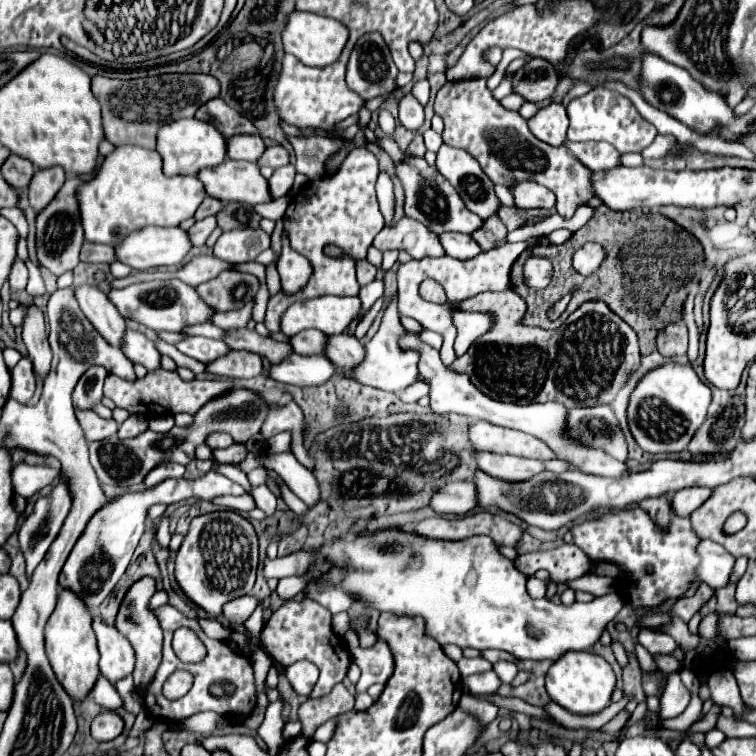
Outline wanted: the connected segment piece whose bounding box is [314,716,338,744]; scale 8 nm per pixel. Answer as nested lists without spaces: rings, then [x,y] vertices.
[[[336,716],[336,718],[330,718],[328,722],[324,722],[324,724],[316,730],[316,736],[314,736],[314,738],[316,738],[318,742],[324,742],[324,744],[326,744],[326,742],[330,742],[332,736],[336,734],[336,728],[338,728],[338,716]]]

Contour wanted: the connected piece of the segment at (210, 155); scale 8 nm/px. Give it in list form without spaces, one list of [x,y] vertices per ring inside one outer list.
[[[184,118],[184,120],[176,120],[168,126],[164,126],[164,130],[160,130],[158,154],[164,160],[166,176],[178,176],[178,174],[196,176],[202,168],[220,166],[228,158],[228,140],[210,122],[202,122],[198,118]]]

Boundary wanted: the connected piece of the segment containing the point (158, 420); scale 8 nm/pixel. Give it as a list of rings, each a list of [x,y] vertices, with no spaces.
[[[166,414],[166,416],[154,416],[154,418],[150,418],[150,430],[154,430],[154,432],[160,432],[160,434],[166,434],[170,428],[174,426],[174,418],[172,418],[172,414]]]

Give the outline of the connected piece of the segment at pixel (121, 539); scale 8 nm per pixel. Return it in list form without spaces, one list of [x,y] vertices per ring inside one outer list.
[[[208,472],[198,480],[162,480],[160,484],[140,490],[140,492],[126,492],[122,496],[116,496],[112,502],[104,504],[100,510],[94,512],[94,516],[88,520],[86,530],[82,532],[82,536],[78,538],[78,542],[74,544],[62,572],[60,572],[60,586],[62,588],[70,588],[74,590],[88,608],[96,608],[116,586],[116,582],[122,578],[122,574],[126,572],[126,566],[134,554],[134,548],[138,546],[140,536],[144,534],[146,528],[146,518],[148,518],[148,510],[154,504],[174,504],[174,502],[182,502],[188,498],[198,498],[198,500],[214,500],[218,496],[240,496],[246,490],[228,480],[224,474],[218,472]]]

